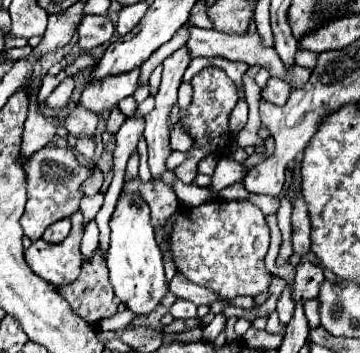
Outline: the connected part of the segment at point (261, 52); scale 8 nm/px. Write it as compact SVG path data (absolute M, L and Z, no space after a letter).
M193 27L191 29L191 37L189 37L189 51L191 51L191 57L223 57L223 59L229 59L229 61L243 61L249 67L253 67L253 65L265 67L271 75L281 77L293 89L301 87L307 81L307 75L311 75L309 69L299 67L299 65L295 65L291 71L287 71L283 67L283 61L279 59L279 55L275 55L275 49L273 47L265 47L261 43L261 35L257 31L255 33L243 33L243 35L229 35L229 33L221 33L221 31L215 31L215 29L205 31L205 29Z

